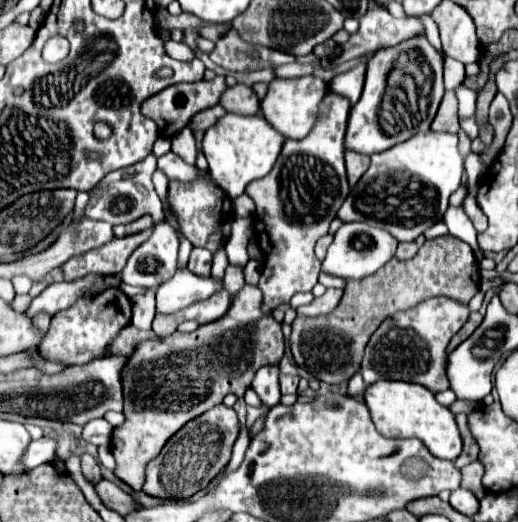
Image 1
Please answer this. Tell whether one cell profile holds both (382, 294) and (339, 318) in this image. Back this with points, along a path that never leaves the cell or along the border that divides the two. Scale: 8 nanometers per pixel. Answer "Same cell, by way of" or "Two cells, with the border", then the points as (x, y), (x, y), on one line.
Same cell, by way of (361, 306)

